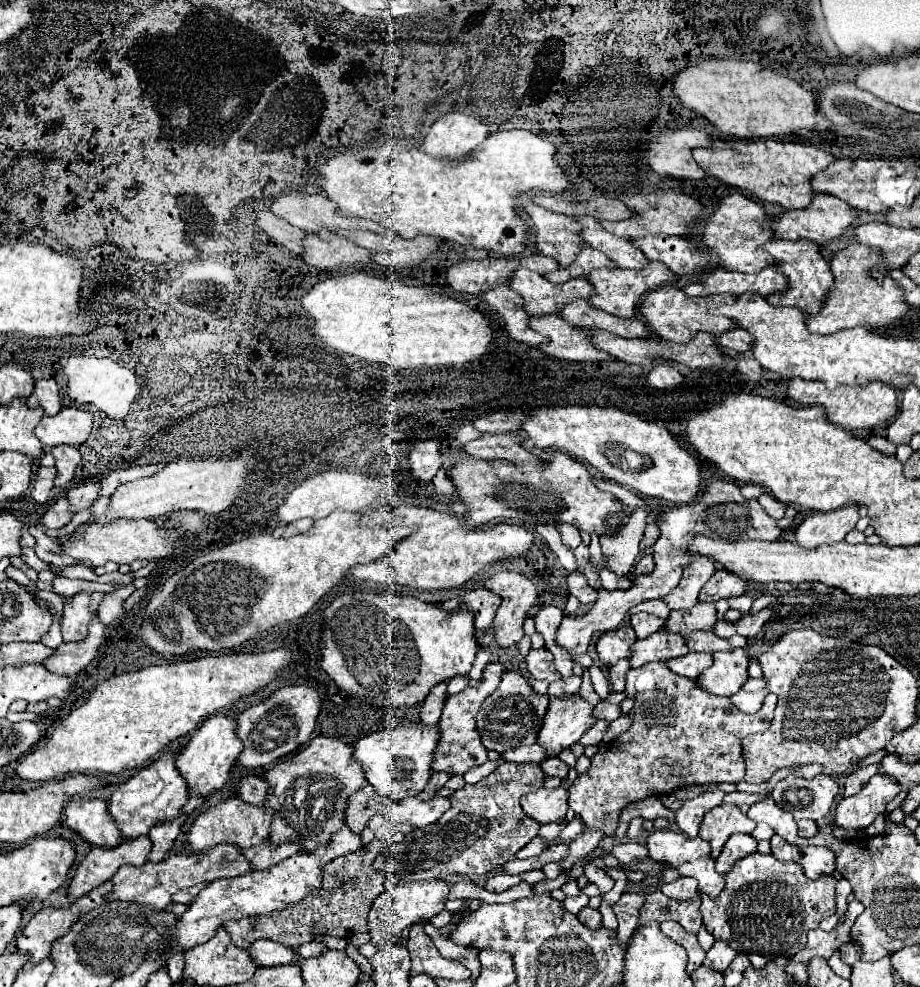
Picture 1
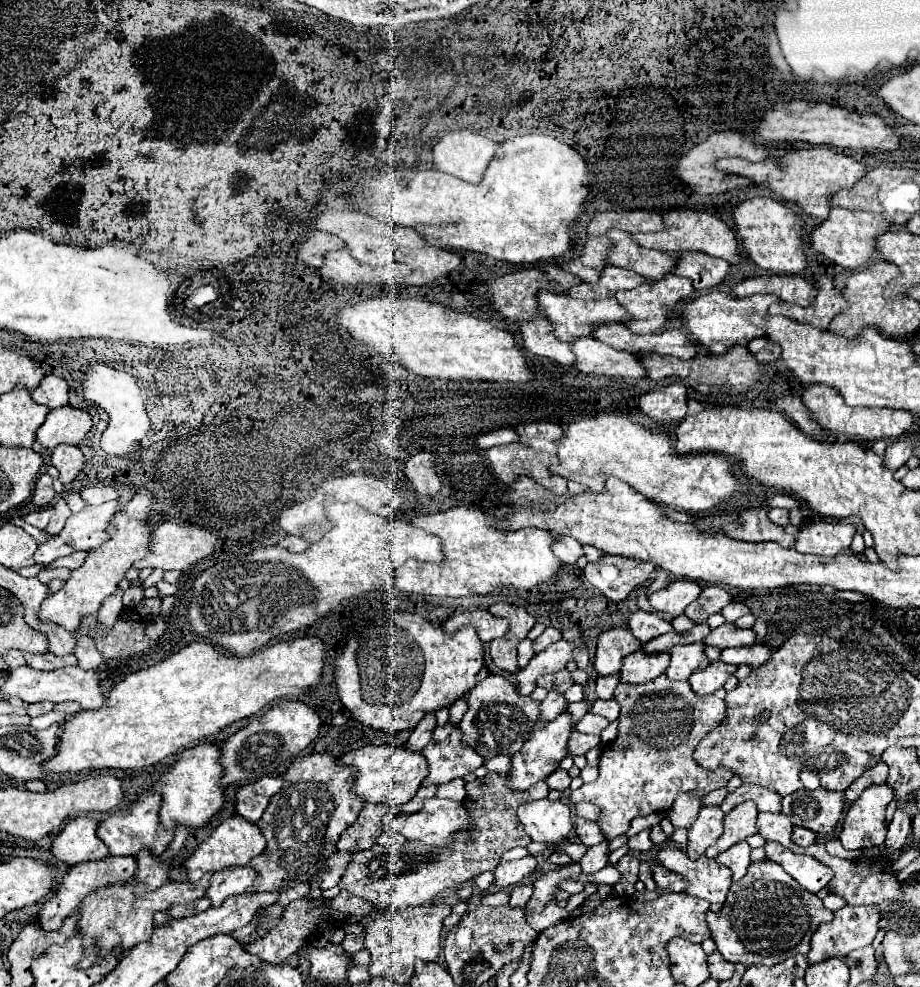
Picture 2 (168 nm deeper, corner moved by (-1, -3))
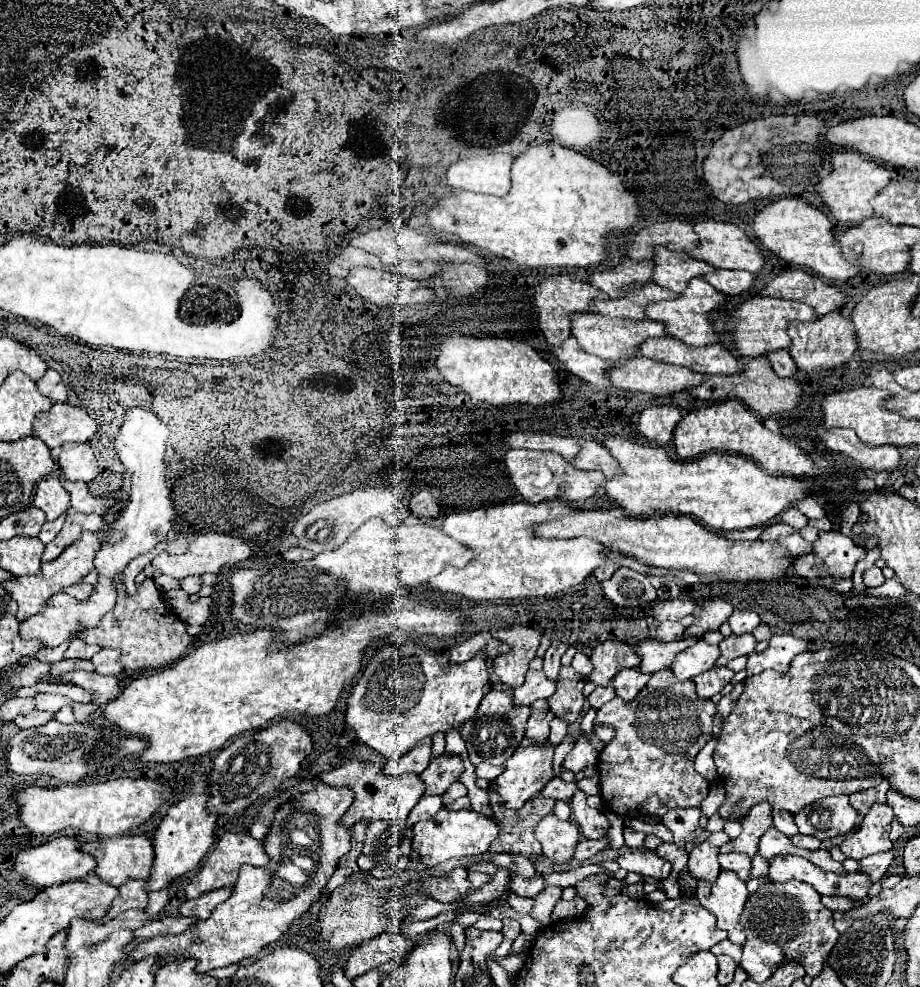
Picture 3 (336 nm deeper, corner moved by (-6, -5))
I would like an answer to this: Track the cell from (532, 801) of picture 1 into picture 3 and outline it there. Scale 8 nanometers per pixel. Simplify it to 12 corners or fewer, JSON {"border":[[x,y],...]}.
{"border":[[548,813],[536,825],[544,857],[572,861],[580,839],[572,819]]}

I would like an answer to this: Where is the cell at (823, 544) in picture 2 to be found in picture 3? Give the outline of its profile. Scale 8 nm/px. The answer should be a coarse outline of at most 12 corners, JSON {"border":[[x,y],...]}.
{"border":[[820,531],[794,569],[830,589],[852,577],[866,549],[840,531]]}

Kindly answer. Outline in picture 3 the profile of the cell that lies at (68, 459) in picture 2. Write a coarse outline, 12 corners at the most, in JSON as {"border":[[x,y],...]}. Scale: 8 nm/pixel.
{"border":[[64,443],[58,465],[68,481],[90,483],[98,461],[88,443]]}

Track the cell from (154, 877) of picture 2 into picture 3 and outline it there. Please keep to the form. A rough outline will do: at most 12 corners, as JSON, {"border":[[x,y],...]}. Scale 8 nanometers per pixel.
{"border":[[130,879],[104,919],[124,915],[128,909],[146,909],[146,881]]}

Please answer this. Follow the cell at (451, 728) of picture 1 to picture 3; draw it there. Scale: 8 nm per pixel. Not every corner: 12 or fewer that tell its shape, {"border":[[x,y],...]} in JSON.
{"border":[[442,753],[420,773],[424,795],[442,795],[464,773],[458,755]]}

